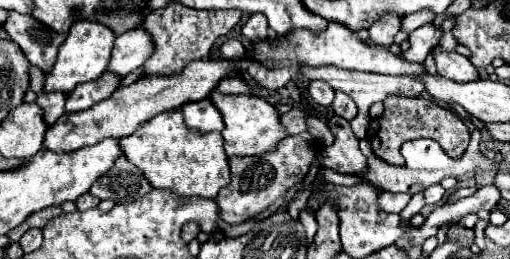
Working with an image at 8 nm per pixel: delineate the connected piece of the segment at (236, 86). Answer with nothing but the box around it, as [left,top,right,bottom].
[217,78,249,94]

